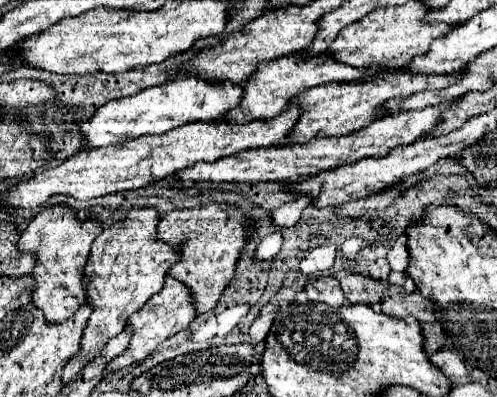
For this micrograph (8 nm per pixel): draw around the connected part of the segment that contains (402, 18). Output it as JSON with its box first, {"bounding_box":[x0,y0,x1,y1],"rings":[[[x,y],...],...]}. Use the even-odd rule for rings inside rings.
{"bounding_box":[326,1,454,71],"rings":[[[408,1],[406,5],[376,9],[368,17],[344,27],[326,51],[328,55],[332,55],[332,59],[352,67],[364,67],[372,71],[400,69],[402,65],[408,65],[408,61],[412,61],[414,55],[422,55],[424,51],[428,51],[430,43],[436,37],[444,37],[450,29],[454,29],[450,25],[424,23],[422,19],[426,13],[428,9],[422,1]]]}

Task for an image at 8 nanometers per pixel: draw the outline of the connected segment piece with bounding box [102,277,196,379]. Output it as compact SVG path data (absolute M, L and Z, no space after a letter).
M168 277L164 287L154 297L150 297L140 311L136 311L128 319L128 327L132 329L132 339L130 339L126 351L106 365L102 379L106 379L110 373L120 371L120 369L124 369L124 367L128 367L132 363L144 361L158 347L158 343L162 343L164 339L172 337L172 335L176 335L178 331L186 329L196 319L196 311L192 307L194 305L192 305L192 297L188 297L188 287L184 287L180 281Z

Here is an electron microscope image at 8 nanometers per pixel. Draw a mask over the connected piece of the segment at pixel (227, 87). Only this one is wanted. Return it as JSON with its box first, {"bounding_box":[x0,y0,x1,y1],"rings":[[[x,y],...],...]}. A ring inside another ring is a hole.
{"bounding_box":[80,77,242,149],"rings":[[[176,77],[158,87],[142,89],[136,95],[108,101],[98,107],[94,115],[80,125],[80,135],[86,149],[118,145],[142,135],[162,135],[170,129],[176,129],[194,121],[216,121],[226,111],[234,109],[242,99],[242,87],[224,83],[208,83],[196,77]]]}

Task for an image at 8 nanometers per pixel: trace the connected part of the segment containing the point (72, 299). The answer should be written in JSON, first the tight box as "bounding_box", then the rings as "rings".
{"bounding_box":[18,207,100,325],"rings":[[[48,207],[42,209],[24,229],[24,235],[18,239],[18,249],[22,253],[36,255],[36,267],[32,269],[34,289],[32,289],[32,305],[44,313],[44,319],[52,325],[60,325],[76,313],[76,309],[84,303],[84,281],[82,269],[86,265],[92,241],[100,235],[100,225],[96,221],[80,223],[76,215],[64,207]]]}

